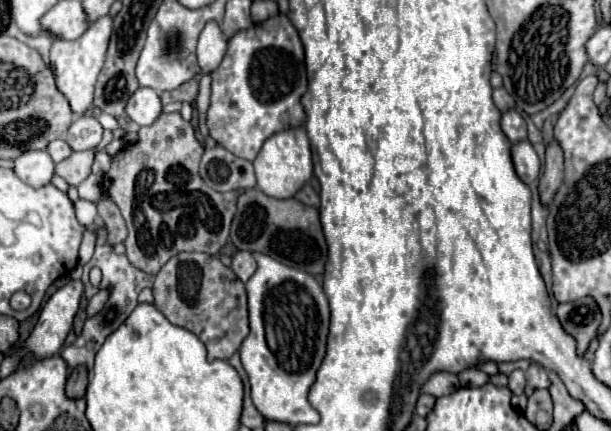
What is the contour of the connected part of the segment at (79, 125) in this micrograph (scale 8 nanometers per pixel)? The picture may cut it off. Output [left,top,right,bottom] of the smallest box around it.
[64,116,102,150]

